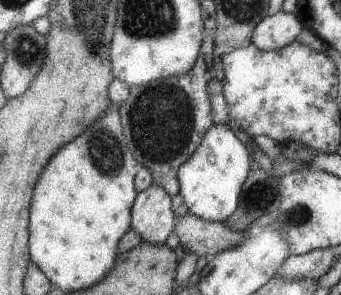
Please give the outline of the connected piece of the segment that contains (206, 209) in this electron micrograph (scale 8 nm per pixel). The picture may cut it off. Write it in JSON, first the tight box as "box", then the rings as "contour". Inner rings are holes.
{"box":[178,124,251,223],"contour":[[[213,124],[197,150],[180,166],[178,182],[189,213],[208,221],[224,223],[235,212],[244,182],[251,172],[251,156],[247,145],[227,124]]]}

